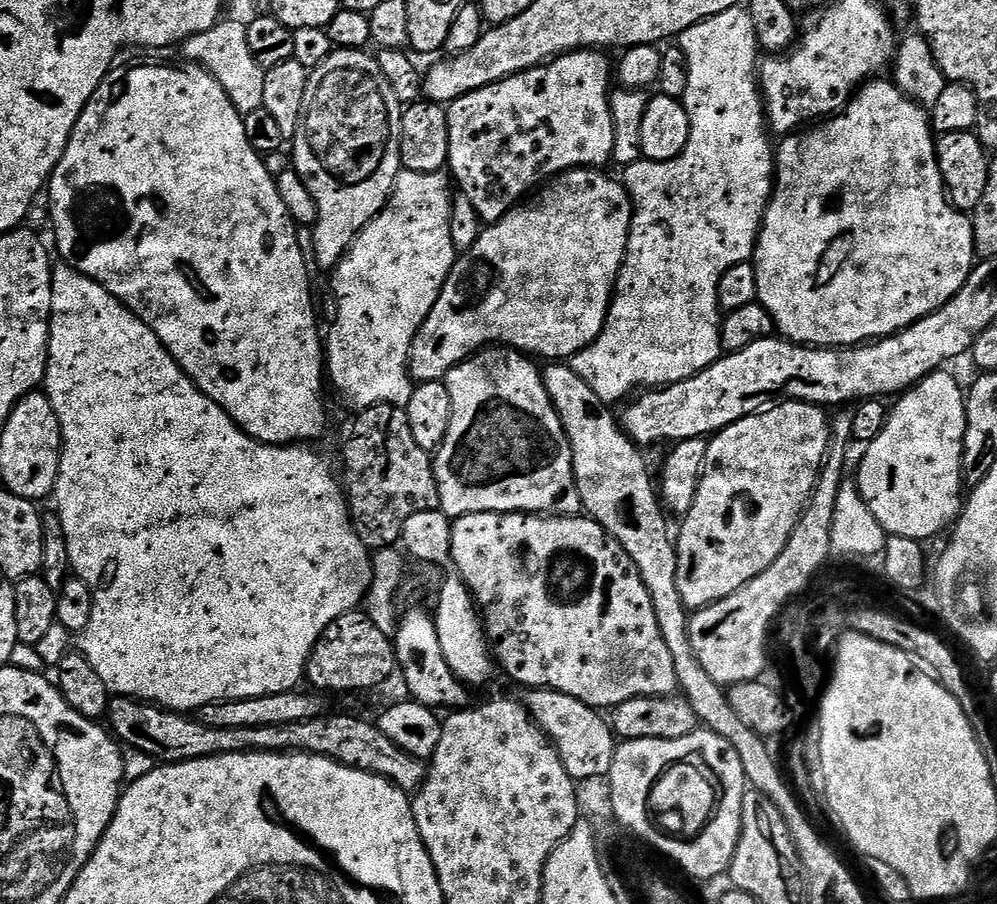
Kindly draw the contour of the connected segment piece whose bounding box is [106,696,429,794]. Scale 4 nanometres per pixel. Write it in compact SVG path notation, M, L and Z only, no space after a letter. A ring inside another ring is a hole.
M118 696L108 705L106 720L111 731L128 748L144 751L165 764L181 764L231 752L305 752L336 760L347 768L382 776L409 794L419 792L428 777L429 765L425 761L414 758L414 754L406 754L402 746L394 746L394 742L382 734L379 723L372 721L371 724L356 716L325 714L306 722L286 722L283 726L222 730L218 726L206 726L199 718L183 712L173 712L131 696Z

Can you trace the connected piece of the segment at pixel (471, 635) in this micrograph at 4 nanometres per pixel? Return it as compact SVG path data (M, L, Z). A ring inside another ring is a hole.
M455 574L447 575L438 590L438 604L434 607L436 633L442 645L444 660L455 676L470 688L484 685L494 672L494 660L484 633L483 617L464 580Z

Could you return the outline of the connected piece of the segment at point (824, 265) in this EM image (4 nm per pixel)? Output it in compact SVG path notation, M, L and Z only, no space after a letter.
M884 79L869 80L835 116L779 141L774 156L774 187L768 209L764 211L760 237L756 239L754 263L758 282L757 301L768 311L775 331L785 340L818 348L851 348L857 344L883 340L885 336L901 332L950 302L950 298L962 290L966 278L972 273L977 259L972 222L965 213L952 207L944 191L944 179L936 157L937 137L932 130L929 109L907 96L891 79Z

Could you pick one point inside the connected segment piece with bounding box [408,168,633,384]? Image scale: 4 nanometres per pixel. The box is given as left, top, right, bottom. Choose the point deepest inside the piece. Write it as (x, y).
(540, 280)

